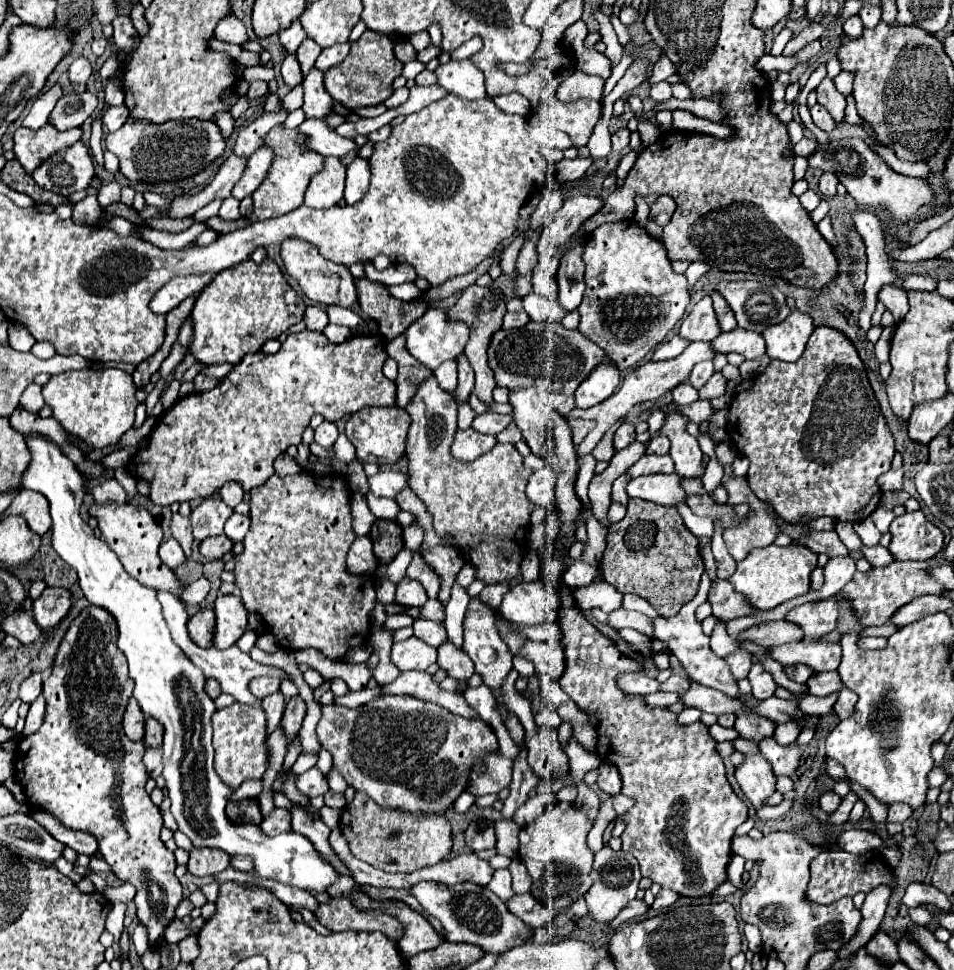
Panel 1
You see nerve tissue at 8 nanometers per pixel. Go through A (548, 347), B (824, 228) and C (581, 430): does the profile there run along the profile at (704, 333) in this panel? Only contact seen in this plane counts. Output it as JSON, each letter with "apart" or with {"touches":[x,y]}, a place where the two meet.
{"A":"apart","B":"apart","C":"apart"}

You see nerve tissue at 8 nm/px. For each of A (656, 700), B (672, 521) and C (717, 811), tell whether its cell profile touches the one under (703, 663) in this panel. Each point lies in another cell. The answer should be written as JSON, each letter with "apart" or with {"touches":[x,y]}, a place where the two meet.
{"A":"apart","B":{"touches":[689,600]},"C":"apart"}

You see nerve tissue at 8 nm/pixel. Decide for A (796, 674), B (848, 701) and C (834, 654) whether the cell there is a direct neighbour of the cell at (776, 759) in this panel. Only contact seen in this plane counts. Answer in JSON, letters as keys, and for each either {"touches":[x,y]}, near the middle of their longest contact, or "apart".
{"A":"apart","B":"apart","C":"apart"}

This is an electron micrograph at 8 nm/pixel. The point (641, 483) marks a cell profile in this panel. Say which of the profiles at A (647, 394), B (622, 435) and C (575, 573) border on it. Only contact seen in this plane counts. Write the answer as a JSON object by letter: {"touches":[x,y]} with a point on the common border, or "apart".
{"A":"apart","B":"apart","C":"apart"}

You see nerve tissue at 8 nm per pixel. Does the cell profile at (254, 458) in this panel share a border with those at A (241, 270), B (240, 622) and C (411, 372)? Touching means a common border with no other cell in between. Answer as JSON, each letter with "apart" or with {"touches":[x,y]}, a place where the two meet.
{"A":{"touches":[247,354]},"B":"apart","C":{"touches":[395,392]}}

